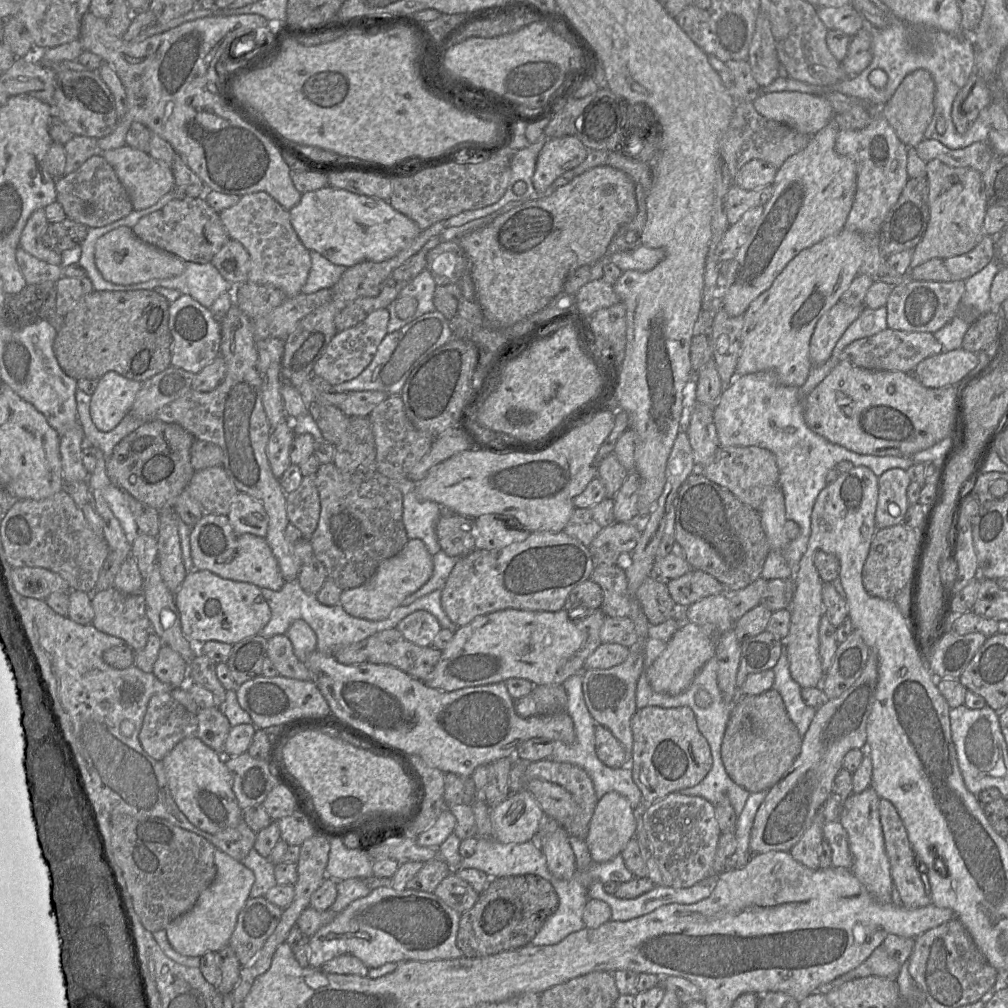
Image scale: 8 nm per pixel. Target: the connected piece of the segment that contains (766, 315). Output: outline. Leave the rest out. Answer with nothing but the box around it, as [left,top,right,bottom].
[736,228,866,387]

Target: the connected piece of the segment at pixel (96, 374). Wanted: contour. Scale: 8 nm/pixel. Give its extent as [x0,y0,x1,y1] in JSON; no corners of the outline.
[53,290,172,382]

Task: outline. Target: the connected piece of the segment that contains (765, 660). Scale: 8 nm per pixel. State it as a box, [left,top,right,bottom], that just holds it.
[736,630,783,688]

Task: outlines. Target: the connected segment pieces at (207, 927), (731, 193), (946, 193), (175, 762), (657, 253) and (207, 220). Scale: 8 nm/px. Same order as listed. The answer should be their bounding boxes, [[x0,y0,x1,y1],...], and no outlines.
[[165,849,255,957],[724,183,772,225],[910,159,988,268],[162,737,242,835],[609,245,665,272],[131,198,230,264]]

